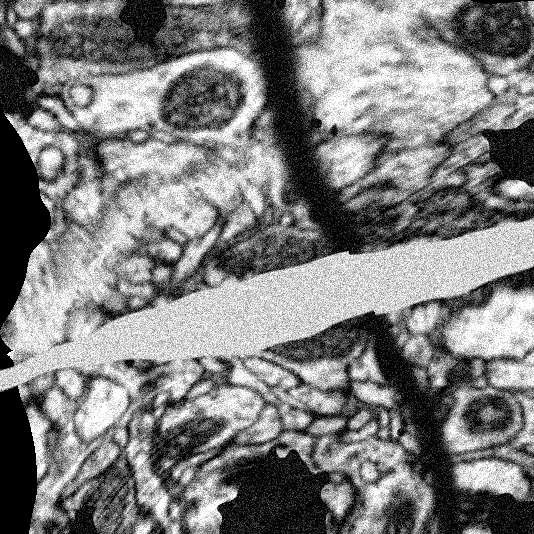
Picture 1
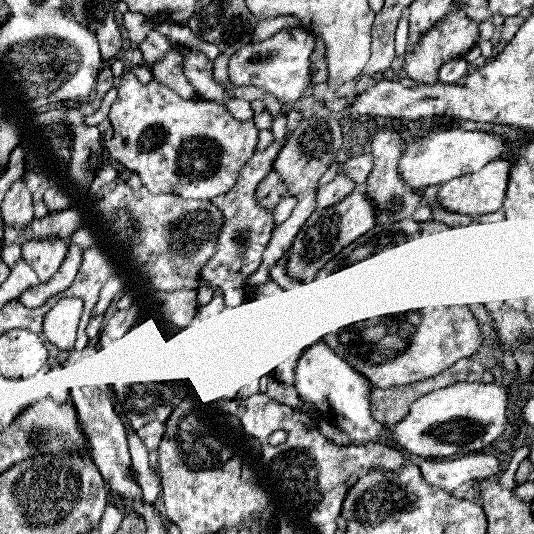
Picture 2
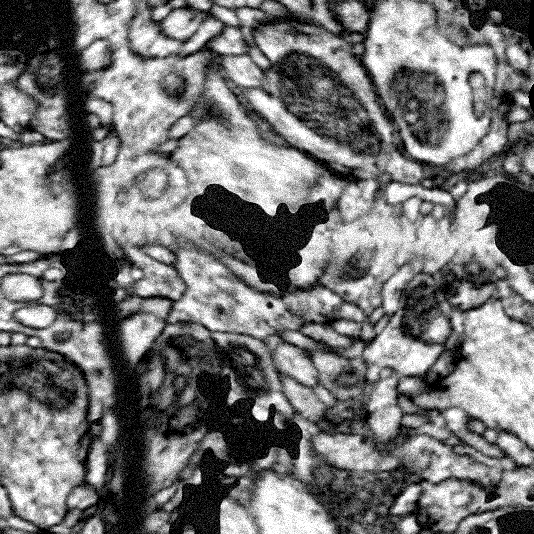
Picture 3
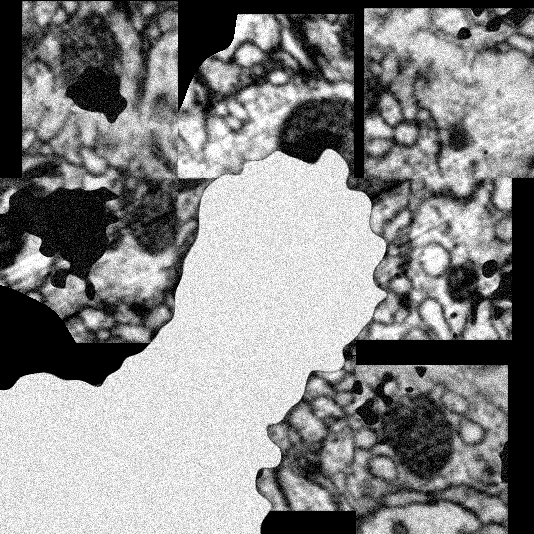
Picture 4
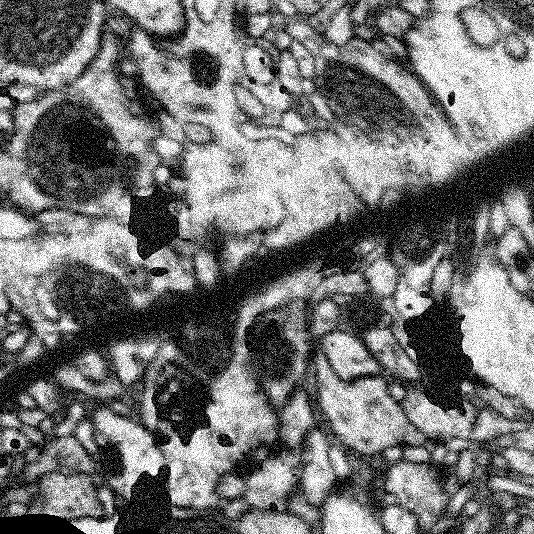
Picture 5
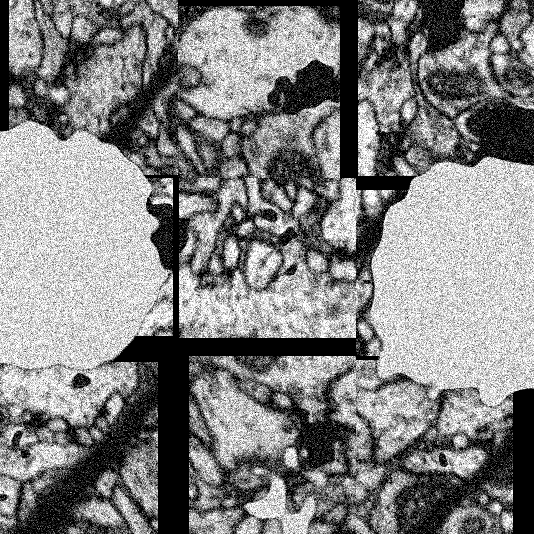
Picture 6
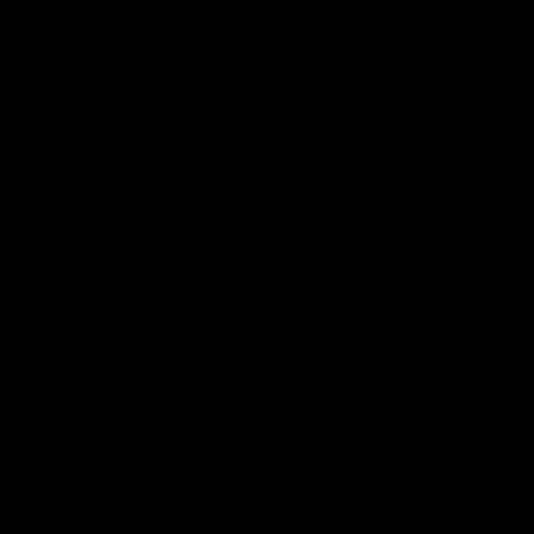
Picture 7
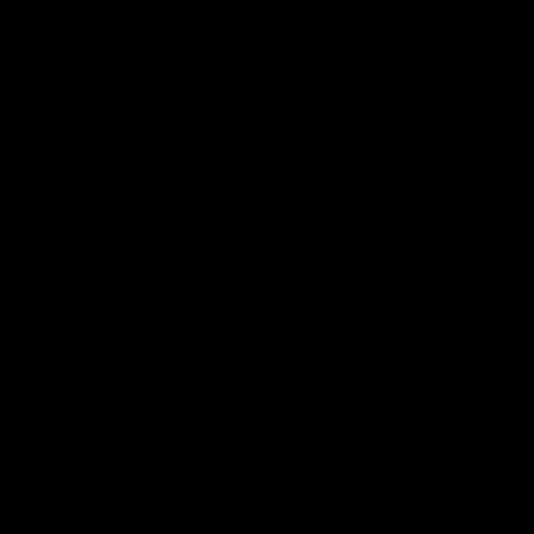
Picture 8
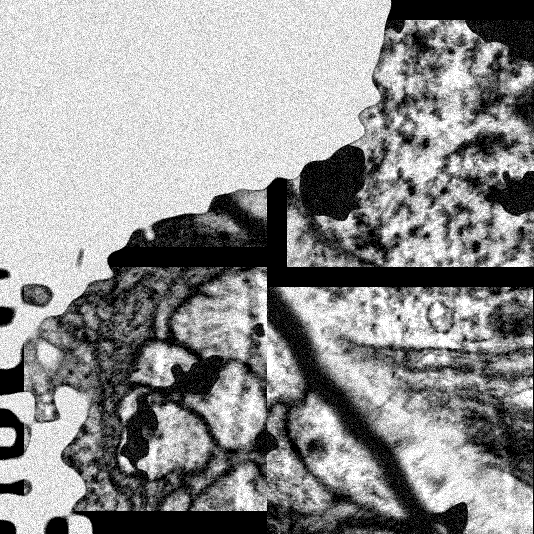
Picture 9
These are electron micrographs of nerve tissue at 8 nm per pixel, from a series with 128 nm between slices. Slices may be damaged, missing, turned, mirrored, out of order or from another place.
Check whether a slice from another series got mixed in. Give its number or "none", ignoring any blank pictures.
9

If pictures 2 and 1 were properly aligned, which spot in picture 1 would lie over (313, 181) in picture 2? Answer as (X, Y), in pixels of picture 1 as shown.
(402, 320)

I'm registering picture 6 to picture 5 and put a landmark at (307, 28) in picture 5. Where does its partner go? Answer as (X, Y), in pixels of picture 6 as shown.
(236, 189)

